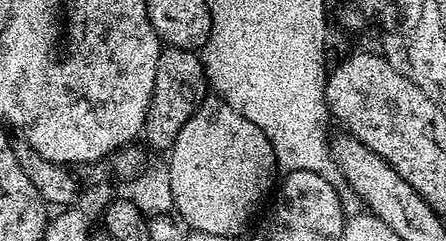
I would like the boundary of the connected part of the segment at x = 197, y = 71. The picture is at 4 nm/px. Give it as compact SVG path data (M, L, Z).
M164 46L159 53L155 88L147 120L143 126L143 135L148 145L163 152L170 149L177 141L177 135L184 128L185 123L197 113L198 107L208 95L209 84L202 58L194 51Z

